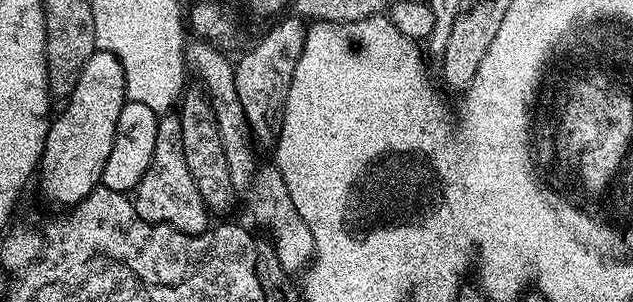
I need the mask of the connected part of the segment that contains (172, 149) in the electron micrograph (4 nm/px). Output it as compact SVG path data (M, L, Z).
M165 114L158 119L153 161L137 184L132 201L139 218L152 224L166 224L188 236L197 236L210 227L211 213L191 178L191 170L187 170L187 158L183 158L183 130L179 130L177 115Z

